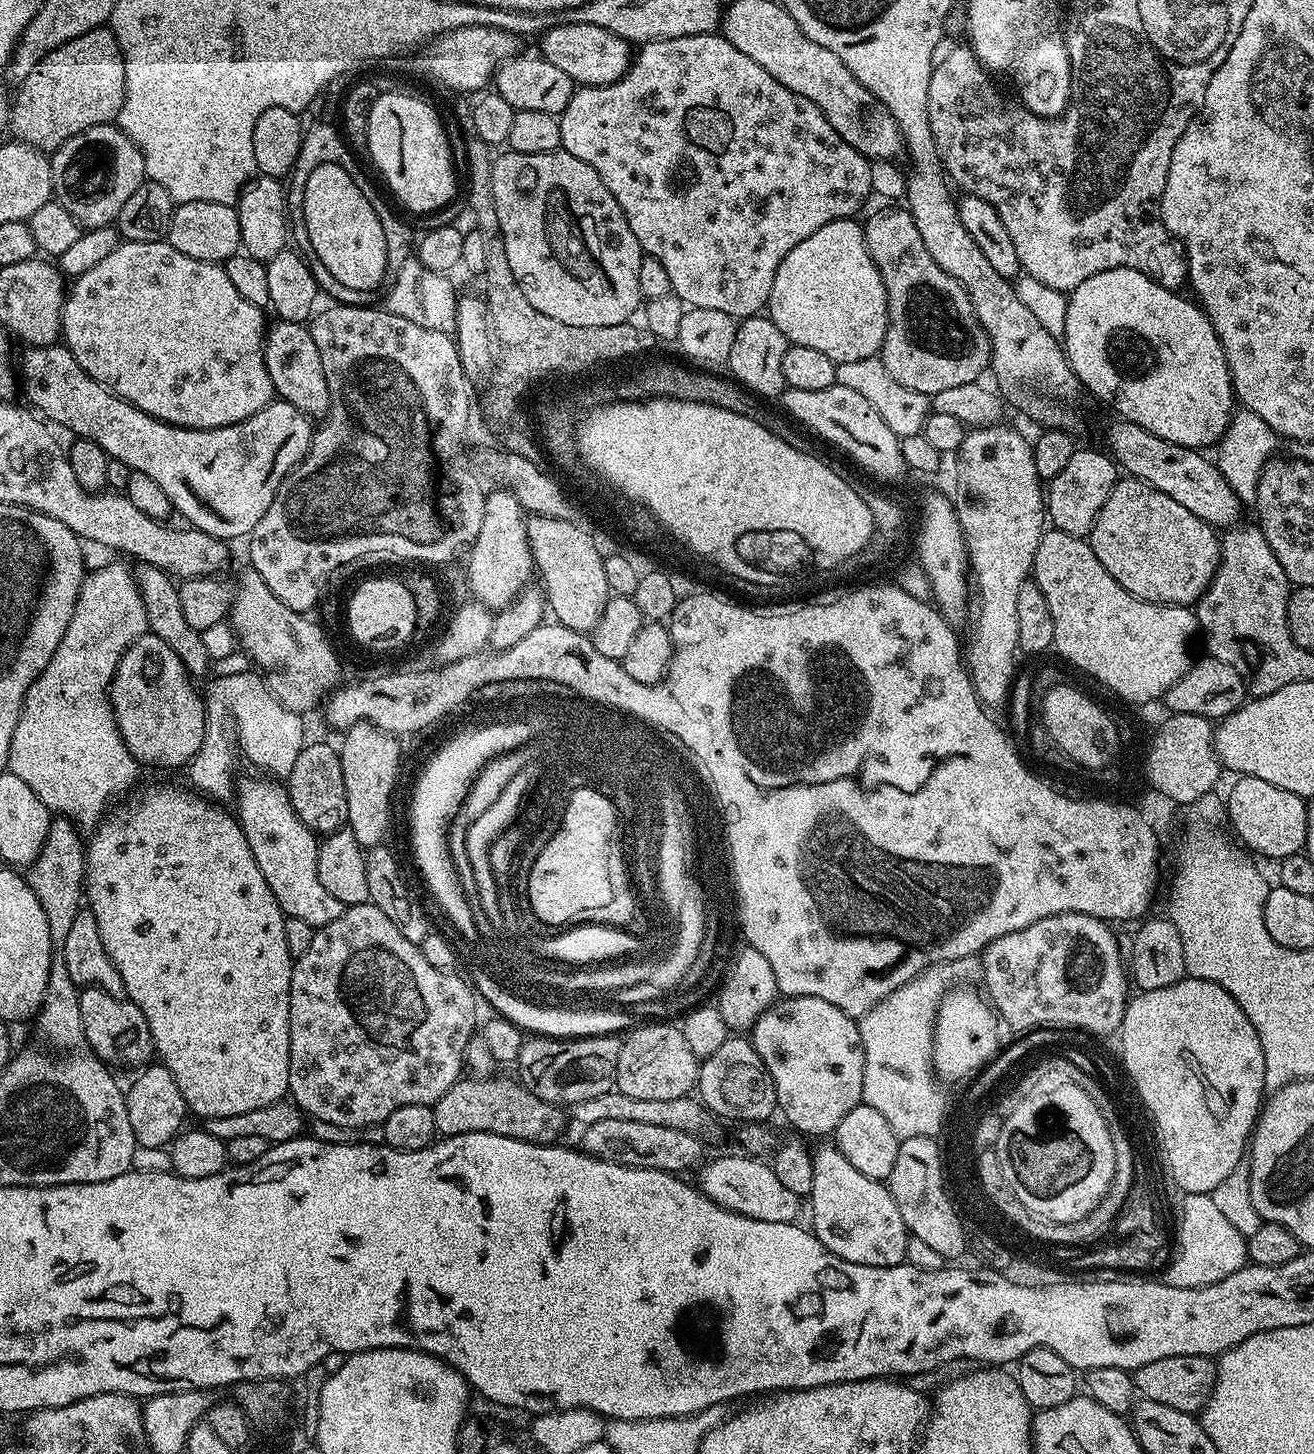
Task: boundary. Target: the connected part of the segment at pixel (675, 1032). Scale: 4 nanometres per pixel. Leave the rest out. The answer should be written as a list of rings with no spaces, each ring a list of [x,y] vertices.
[[[675,1023],[636,1026],[623,1037],[615,1082],[622,1094],[630,1094],[630,1098],[658,1100],[682,1098],[689,1095],[697,1084],[698,1058]]]

